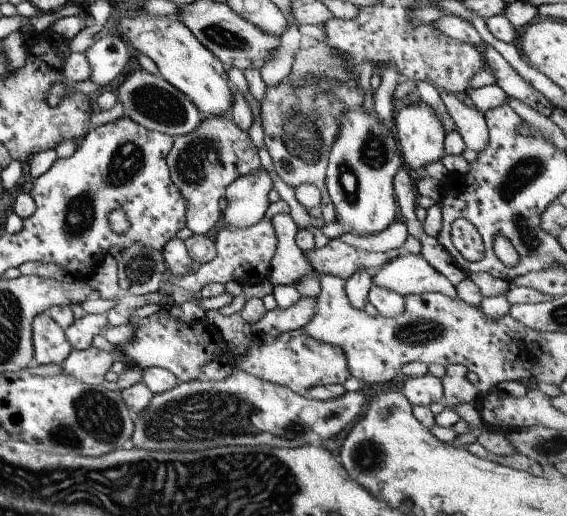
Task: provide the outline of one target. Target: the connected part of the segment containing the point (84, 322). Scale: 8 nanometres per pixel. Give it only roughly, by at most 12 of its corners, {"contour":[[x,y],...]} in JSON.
{"contour":[[106,313],[86,314],[64,329],[75,350],[108,326]]}

